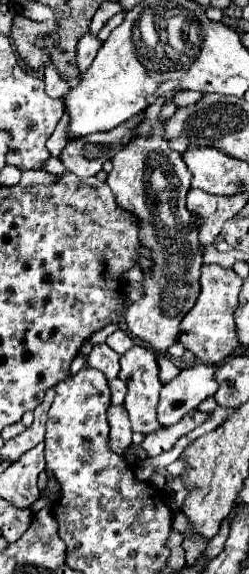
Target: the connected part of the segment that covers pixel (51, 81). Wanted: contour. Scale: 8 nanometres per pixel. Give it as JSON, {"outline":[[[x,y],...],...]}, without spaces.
{"outline":[[[49,65],[44,70],[44,81],[46,94],[51,98],[61,98],[77,85],[78,80],[64,80],[53,65]]]}

